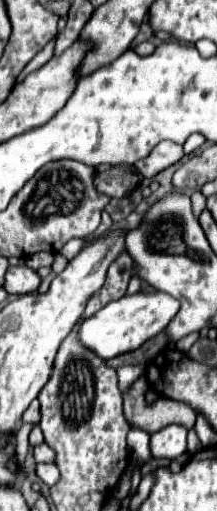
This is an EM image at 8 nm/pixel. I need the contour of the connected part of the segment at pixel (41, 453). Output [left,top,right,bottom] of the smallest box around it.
[34,445,56,463]

